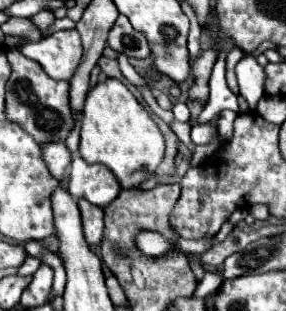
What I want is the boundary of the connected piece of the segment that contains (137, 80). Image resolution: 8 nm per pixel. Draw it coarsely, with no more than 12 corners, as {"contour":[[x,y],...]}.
{"contour":[[119,55],[119,67],[123,75],[137,87],[149,87],[127,61],[125,55]]}

